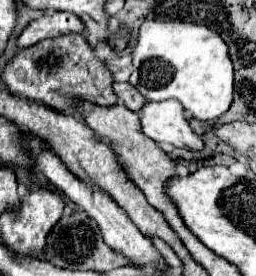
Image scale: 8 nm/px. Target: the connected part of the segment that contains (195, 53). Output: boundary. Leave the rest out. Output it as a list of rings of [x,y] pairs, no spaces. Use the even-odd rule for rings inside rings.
[[[144,21],[136,45],[132,49],[132,65],[134,71],[130,75],[130,83],[148,99],[148,101],[164,101],[178,99],[184,111],[200,121],[214,121],[222,113],[228,111],[234,93],[234,69],[228,55],[228,45],[222,41],[218,33],[212,29],[186,23],[186,21]],[[146,59],[162,59],[172,67],[172,81],[158,89],[140,87],[140,63]]]

